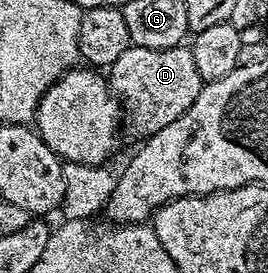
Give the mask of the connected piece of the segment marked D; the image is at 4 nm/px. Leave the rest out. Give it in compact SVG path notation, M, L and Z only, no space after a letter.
M131 45L116 57L114 64L108 68L108 82L115 96L120 97L120 107L124 112L125 122L141 137L149 137L164 129L164 125L172 125L190 108L192 101L202 92L204 80L196 70L196 61L192 61L189 46L179 45L168 49L144 49Z

